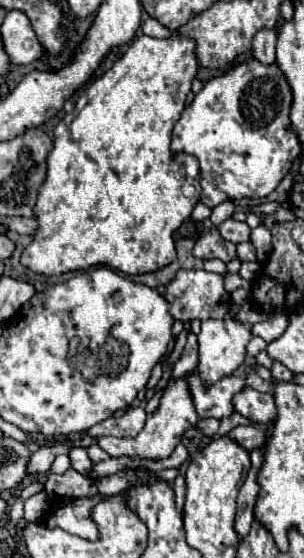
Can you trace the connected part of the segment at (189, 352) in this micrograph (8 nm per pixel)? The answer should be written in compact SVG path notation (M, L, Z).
M189 332L189 338L187 338L187 344L183 348L183 354L181 358L175 362L173 370L171 370L171 378L181 378L181 376L187 376L189 372L193 372L197 368L197 362L199 362L199 346L197 346L197 336L193 332Z

